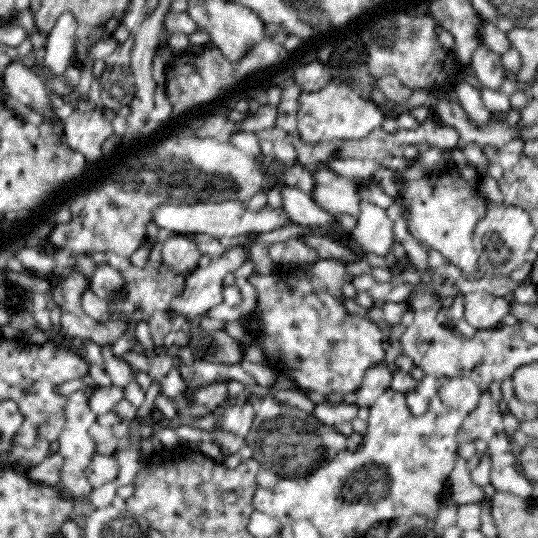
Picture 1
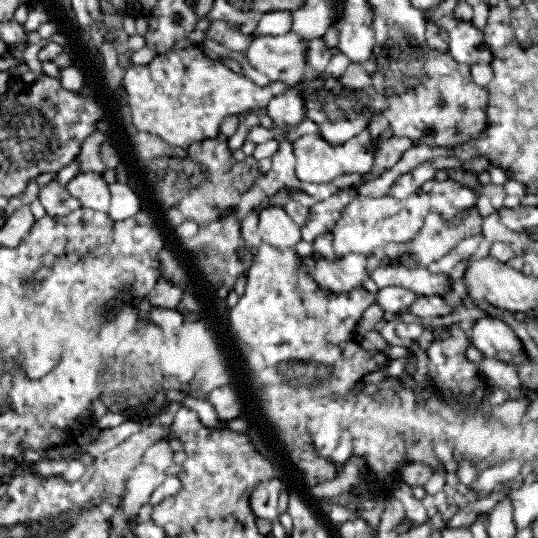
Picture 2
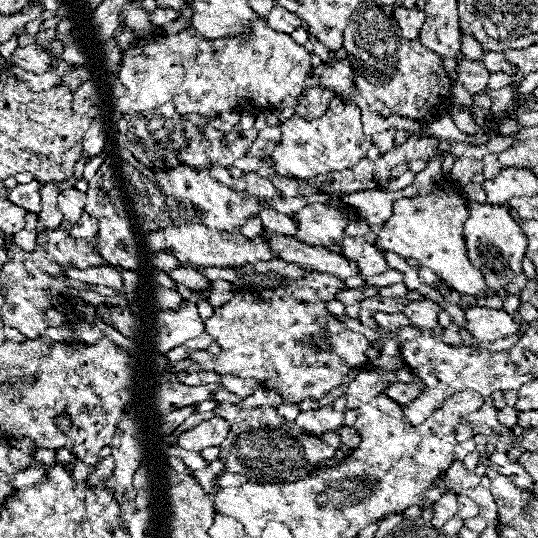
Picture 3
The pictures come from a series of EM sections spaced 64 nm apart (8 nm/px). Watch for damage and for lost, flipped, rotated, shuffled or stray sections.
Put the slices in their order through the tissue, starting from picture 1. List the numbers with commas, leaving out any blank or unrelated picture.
1, 3, 2

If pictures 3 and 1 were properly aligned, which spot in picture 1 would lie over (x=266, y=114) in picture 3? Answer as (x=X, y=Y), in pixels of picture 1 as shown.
(x=277, y=88)

